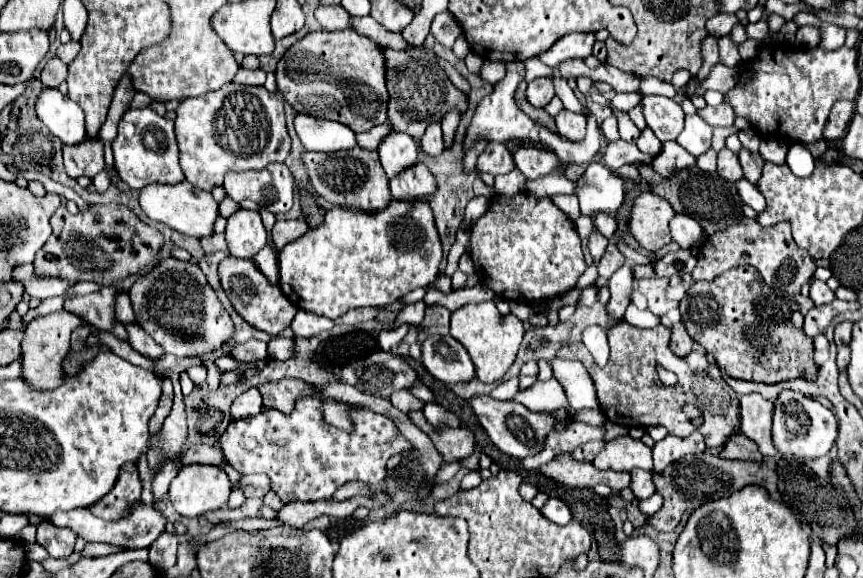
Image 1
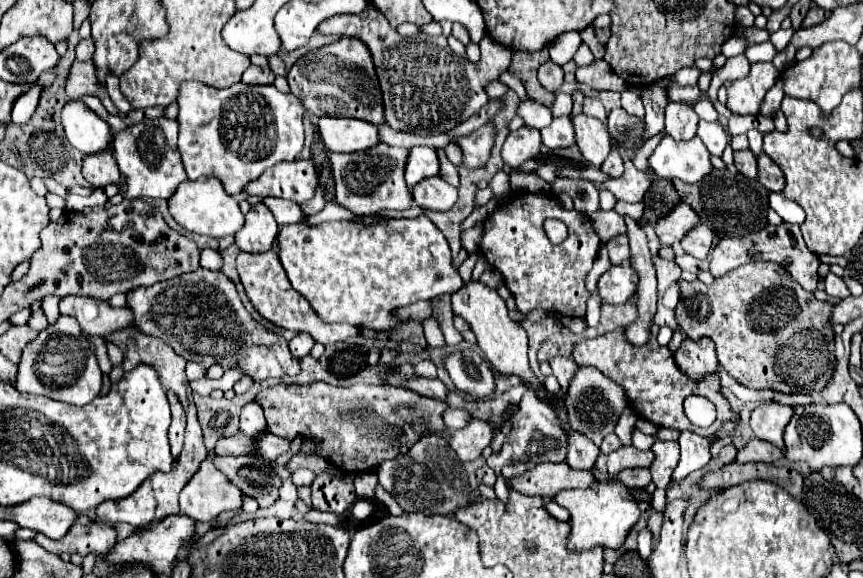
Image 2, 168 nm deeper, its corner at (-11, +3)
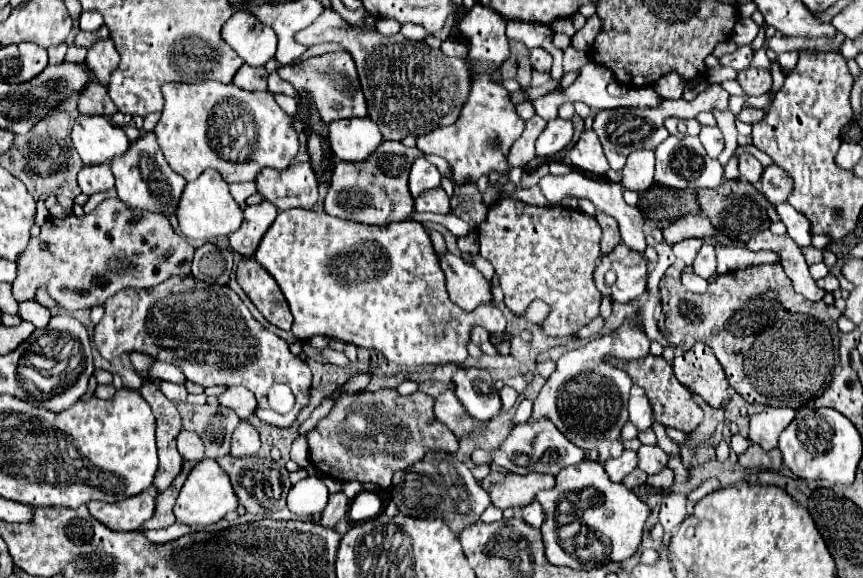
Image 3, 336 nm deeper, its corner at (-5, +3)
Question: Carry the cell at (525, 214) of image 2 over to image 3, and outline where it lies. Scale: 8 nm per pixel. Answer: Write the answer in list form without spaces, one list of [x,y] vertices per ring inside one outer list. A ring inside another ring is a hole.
[[[518,200],[494,202],[486,220],[478,226],[480,256],[494,266],[500,278],[500,288],[504,292],[506,306],[516,316],[520,316],[532,300],[544,300],[552,308],[550,316],[544,322],[544,330],[548,336],[570,336],[572,332],[578,332],[582,326],[586,326],[598,316],[602,294],[594,286],[592,272],[600,262],[600,238],[602,232],[594,216],[566,208],[530,206]]]

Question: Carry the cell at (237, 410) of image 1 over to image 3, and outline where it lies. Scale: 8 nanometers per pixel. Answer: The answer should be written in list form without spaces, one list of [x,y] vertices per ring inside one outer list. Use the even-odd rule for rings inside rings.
[[[240,420],[232,434],[232,456],[234,458],[254,456],[258,450],[260,450],[258,430],[248,420]]]

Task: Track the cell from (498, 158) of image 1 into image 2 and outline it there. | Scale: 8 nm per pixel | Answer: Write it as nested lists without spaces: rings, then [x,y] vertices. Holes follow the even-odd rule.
[[[522,126],[508,134],[504,146],[502,146],[502,160],[512,170],[520,170],[520,166],[526,160],[532,160],[540,154],[540,130],[534,130],[530,126]]]

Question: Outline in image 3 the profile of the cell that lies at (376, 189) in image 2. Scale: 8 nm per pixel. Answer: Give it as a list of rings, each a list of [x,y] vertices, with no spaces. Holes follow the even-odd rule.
[[[382,142],[364,162],[336,162],[330,190],[324,200],[324,212],[362,224],[388,224],[408,220],[414,210],[414,198],[408,192],[408,170],[422,156],[420,148],[408,148],[402,142]]]

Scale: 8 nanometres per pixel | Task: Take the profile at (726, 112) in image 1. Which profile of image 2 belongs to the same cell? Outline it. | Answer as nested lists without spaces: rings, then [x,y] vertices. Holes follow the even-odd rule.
[[[758,62],[750,66],[750,74],[746,78],[736,80],[728,88],[728,108],[734,114],[758,114],[760,104],[766,92],[774,86],[780,72],[774,70],[772,62]]]

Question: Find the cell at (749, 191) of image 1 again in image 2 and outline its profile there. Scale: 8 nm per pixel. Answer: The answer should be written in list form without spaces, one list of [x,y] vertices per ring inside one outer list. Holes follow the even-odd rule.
[[[770,194],[770,206],[784,218],[784,222],[790,222],[790,224],[804,222],[804,210],[796,202],[788,200],[784,194]]]

